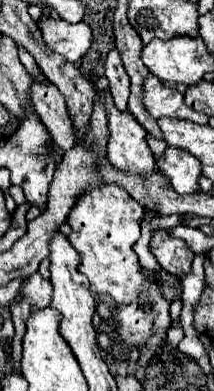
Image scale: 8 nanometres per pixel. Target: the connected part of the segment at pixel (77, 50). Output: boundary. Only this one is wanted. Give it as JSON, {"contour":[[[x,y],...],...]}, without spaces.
{"contour":[[[41,17],[39,29],[43,33],[45,45],[67,59],[67,63],[77,63],[83,59],[83,55],[89,51],[93,43],[93,31],[89,23],[67,23],[67,21],[55,21]]]}

